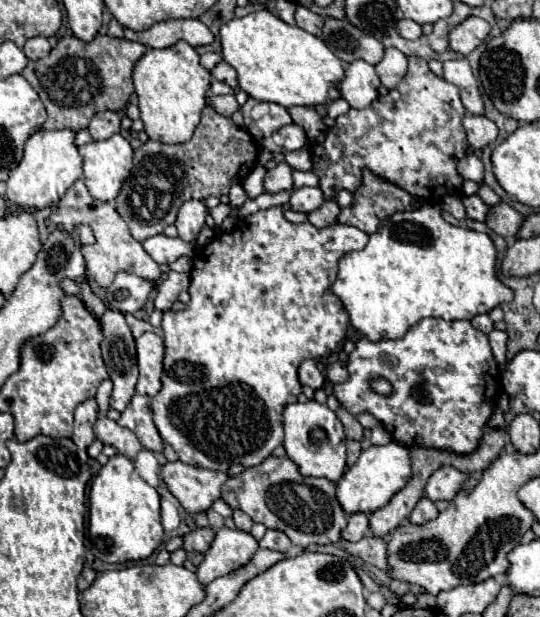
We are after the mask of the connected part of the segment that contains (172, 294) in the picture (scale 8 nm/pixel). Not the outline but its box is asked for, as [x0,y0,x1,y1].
[155,272,189,312]

